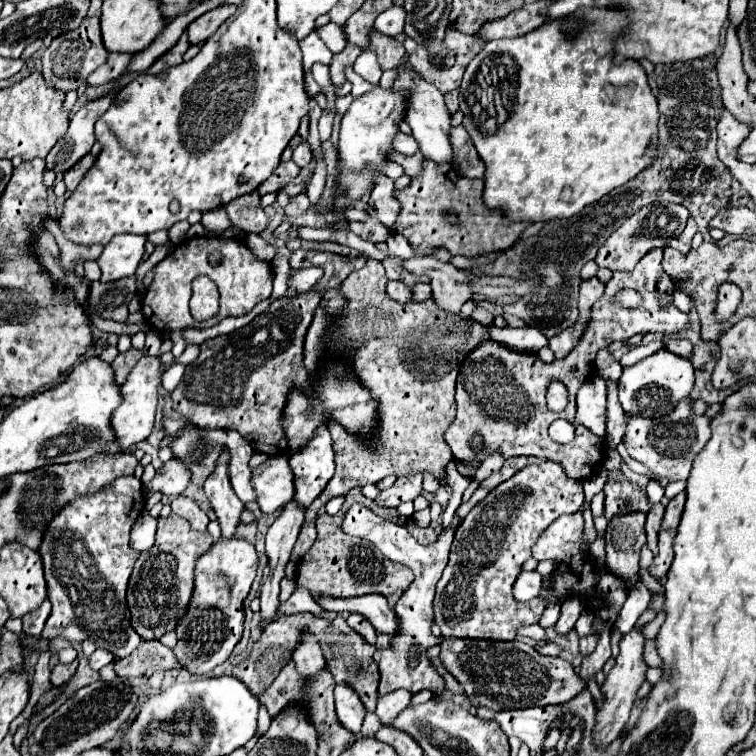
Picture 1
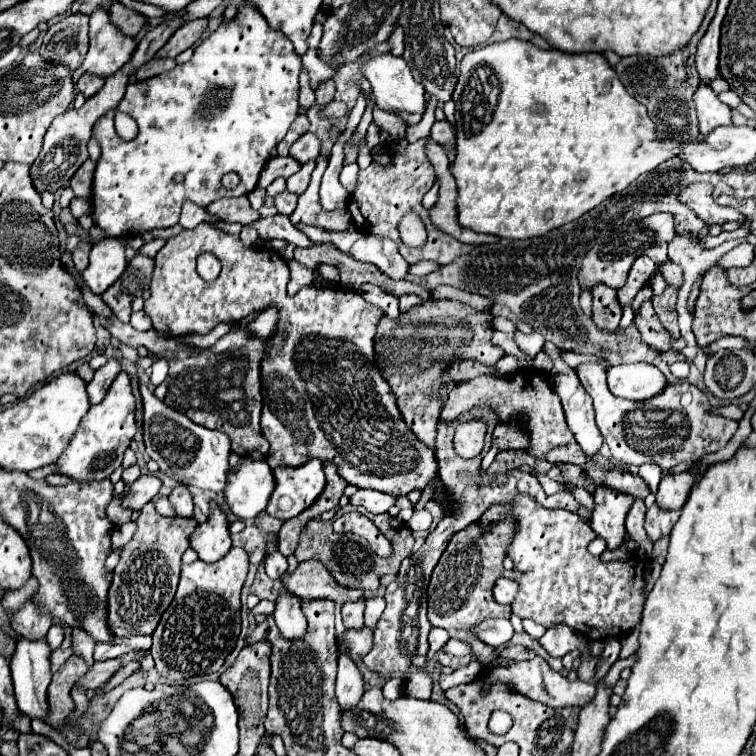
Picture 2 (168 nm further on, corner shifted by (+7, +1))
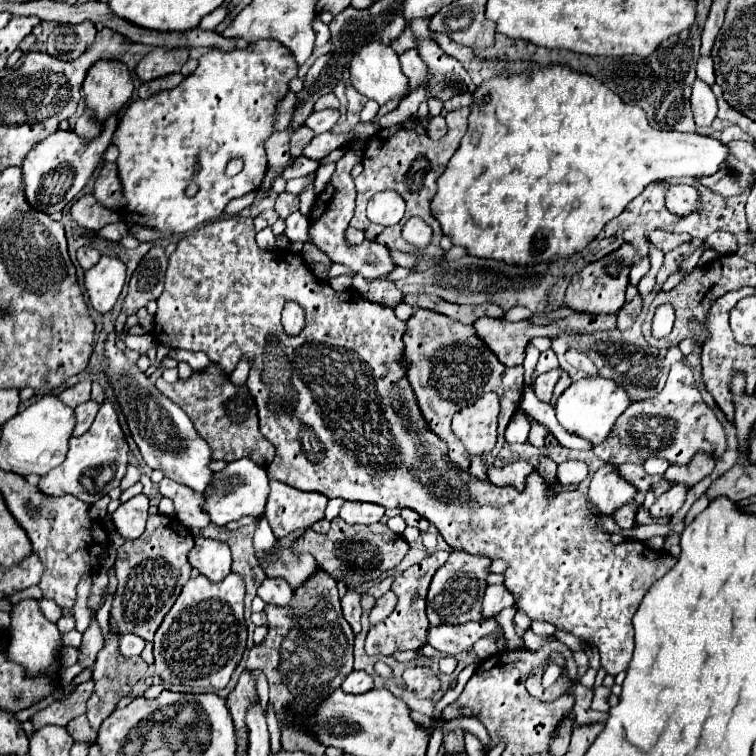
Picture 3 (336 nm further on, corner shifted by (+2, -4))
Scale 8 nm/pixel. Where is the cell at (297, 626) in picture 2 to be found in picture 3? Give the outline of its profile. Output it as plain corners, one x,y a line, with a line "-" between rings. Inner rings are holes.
266,578
258,588
258,596
274,606
288,606
294,596
294,590
282,578

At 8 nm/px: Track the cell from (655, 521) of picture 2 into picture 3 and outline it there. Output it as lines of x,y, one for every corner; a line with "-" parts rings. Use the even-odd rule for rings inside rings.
672,486
668,492
664,492
660,498
656,498
656,504
650,508
652,518
674,516
682,508
686,492
688,492
686,486

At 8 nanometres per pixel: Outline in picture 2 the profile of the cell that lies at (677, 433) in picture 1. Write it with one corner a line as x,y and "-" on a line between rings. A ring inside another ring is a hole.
583,363
575,371
581,385
593,399
597,427
605,437
605,443
609,445
613,457
623,465
657,463
663,471
669,471
679,463
691,465
695,459
703,459
705,455
725,447
737,431
737,421
715,415
713,411
709,413
707,395
687,381
667,385
663,393
647,401
627,401
609,393
605,381
607,367
599,363

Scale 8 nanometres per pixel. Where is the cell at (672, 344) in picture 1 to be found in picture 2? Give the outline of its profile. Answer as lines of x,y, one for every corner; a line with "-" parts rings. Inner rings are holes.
645,301
641,307
639,307
639,313
635,315
633,319
633,325
637,327
637,331
641,333
641,339
647,341
649,345
653,345
655,349
677,349
681,351
685,347
685,341
683,339
671,339
671,335
661,327
653,307
651,307
651,301

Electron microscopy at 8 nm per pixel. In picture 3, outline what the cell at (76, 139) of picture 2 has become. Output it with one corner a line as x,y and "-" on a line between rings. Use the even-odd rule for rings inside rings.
110,114
102,124
100,136
96,136
94,140
78,136
74,130
58,130
44,142
40,142
40,146
32,148
32,154
28,154
28,158
22,164
22,172
24,172
24,196
28,196
28,202
36,210
54,214
76,198
76,194
86,186
88,178
100,164
102,154
108,148
114,130
118,126
118,118
120,114

